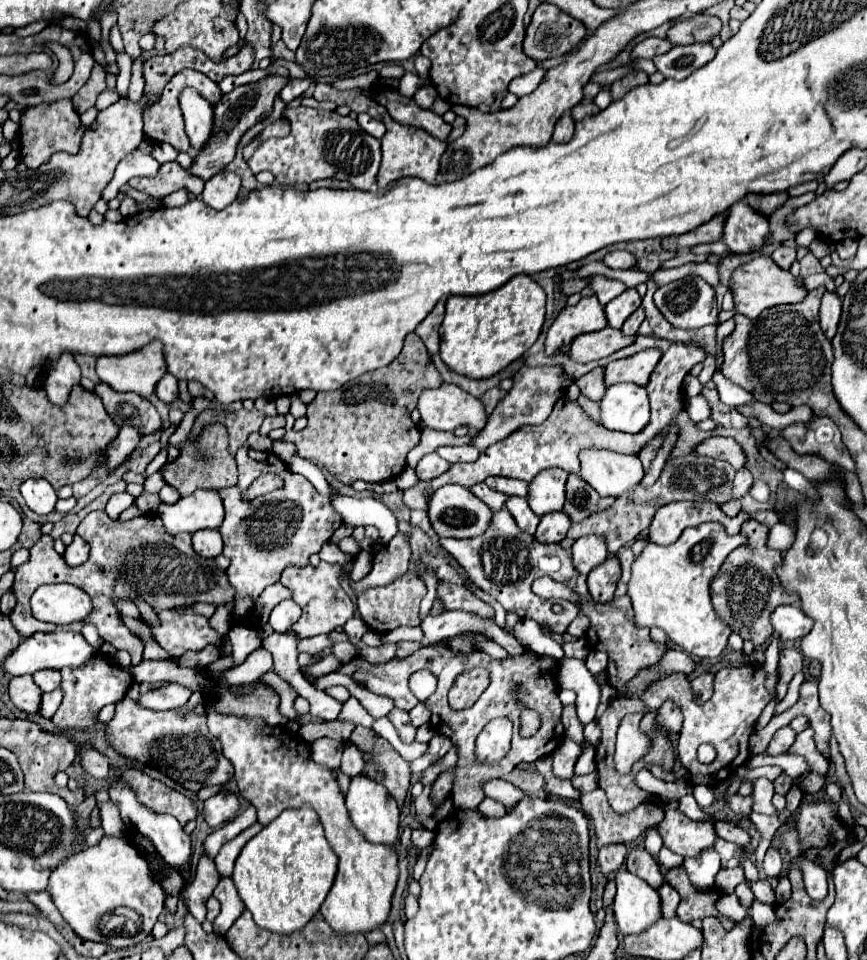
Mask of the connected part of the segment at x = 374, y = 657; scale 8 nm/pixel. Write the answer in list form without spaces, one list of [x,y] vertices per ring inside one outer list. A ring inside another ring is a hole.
[[[363,642],[357,644],[357,652],[363,658],[367,658],[369,662],[387,662],[395,656],[395,650],[397,650],[397,644],[381,644],[381,646],[375,646],[375,648],[369,648]]]

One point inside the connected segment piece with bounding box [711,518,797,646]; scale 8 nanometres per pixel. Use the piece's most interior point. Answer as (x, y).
(746, 590)

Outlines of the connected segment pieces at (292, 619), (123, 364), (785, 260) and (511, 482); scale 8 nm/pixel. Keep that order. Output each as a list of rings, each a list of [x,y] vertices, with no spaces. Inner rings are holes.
[[[283,600],[273,608],[269,624],[275,632],[287,632],[299,620],[299,616],[301,616],[299,604],[295,604],[293,600]]]
[[[151,342],[139,352],[97,358],[97,374],[117,392],[135,392],[143,398],[155,394],[155,384],[167,374],[163,344]]]
[[[779,246],[779,248],[771,254],[771,258],[773,258],[781,268],[789,270],[791,264],[795,262],[795,250],[793,250],[793,248],[787,248],[787,246]]]
[[[491,476],[485,480],[485,484],[507,496],[523,496],[523,498],[527,496],[527,488],[529,488],[527,482],[521,482],[515,478],[501,478],[501,476]]]

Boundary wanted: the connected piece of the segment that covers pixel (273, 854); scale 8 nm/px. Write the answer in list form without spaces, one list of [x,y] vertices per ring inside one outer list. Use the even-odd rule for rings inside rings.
[[[297,808],[285,810],[243,846],[231,878],[257,926],[277,934],[291,934],[303,930],[319,912],[335,874],[337,856],[325,840],[319,816],[311,808]]]

